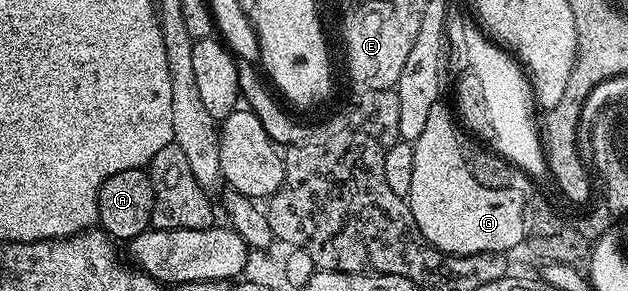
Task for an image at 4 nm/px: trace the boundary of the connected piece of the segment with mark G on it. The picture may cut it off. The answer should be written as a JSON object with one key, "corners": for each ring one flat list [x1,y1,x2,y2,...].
{"corners":[[442,101,432,105,428,121,424,124,424,133,420,133,418,140,413,143,416,165,412,165,412,189,408,196,412,217,416,217,416,225,420,233,424,233,426,242,447,255,475,255,485,251,505,253,519,246,526,238,528,196,518,195,518,191,482,191,482,187,470,179,470,171,462,167,462,155,458,155,458,139,454,139,454,130,459,124,455,112,451,111]]}

